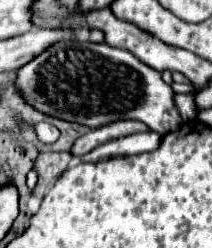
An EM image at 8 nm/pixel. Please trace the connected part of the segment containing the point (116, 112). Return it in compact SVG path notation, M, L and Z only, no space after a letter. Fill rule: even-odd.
M63 40L55 46L51 46L49 50L45 50L43 54L39 54L29 64L21 66L17 70L17 86L21 88L25 100L29 100L37 110L41 110L49 116L55 116L55 112L57 112L57 114L61 114L57 118L79 122L89 128L99 128L103 124L127 118L127 120L139 120L143 124L147 124L151 130L165 136L167 132L173 132L173 128L177 128L183 122L181 114L177 110L177 104L173 100L175 93L171 87L161 80L161 74L157 70L153 70L147 64L143 64L141 60L137 60L131 52L111 48L105 42L93 44L93 42L83 40L83 72L77 70L77 66L81 66L81 60L77 64L77 58L73 58L73 40ZM127 70L135 70L139 74L139 78L127 78Z

